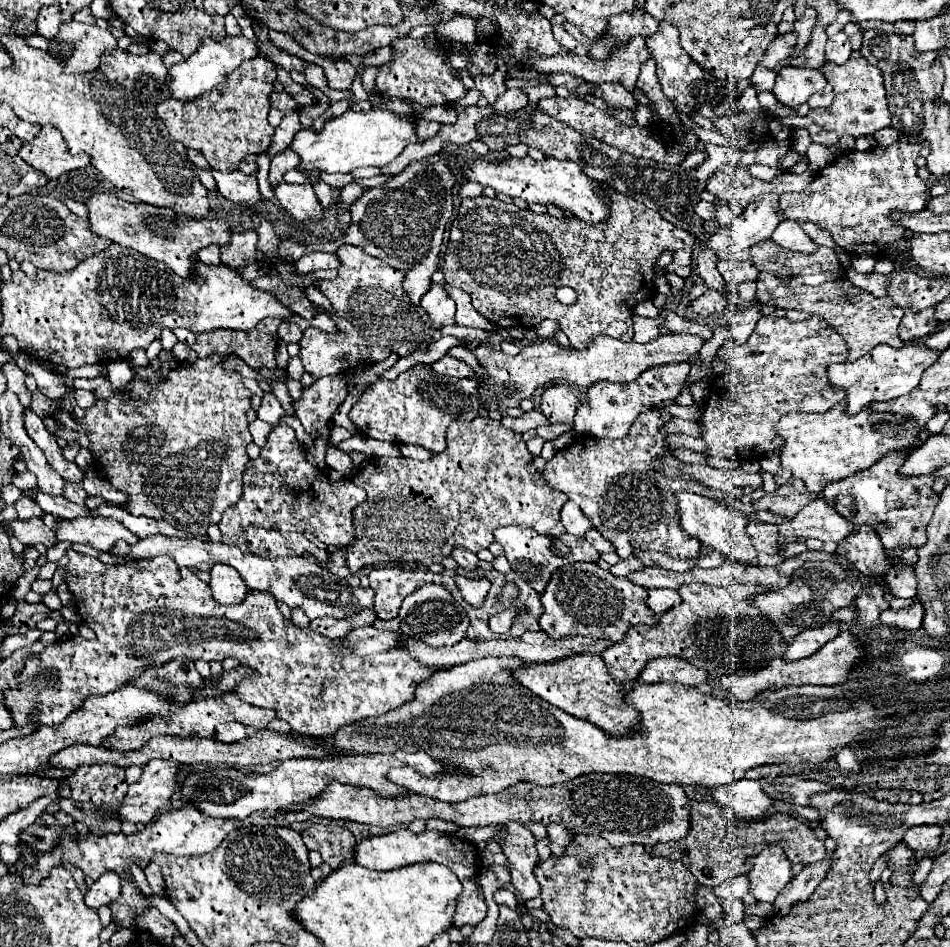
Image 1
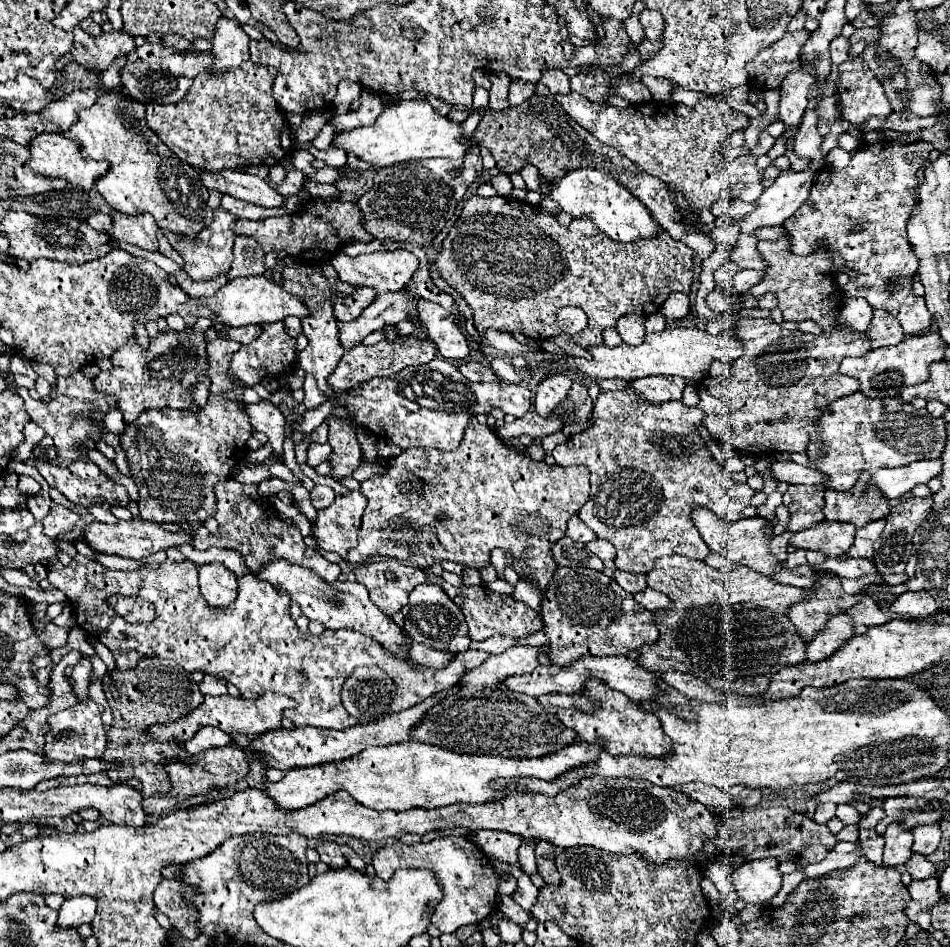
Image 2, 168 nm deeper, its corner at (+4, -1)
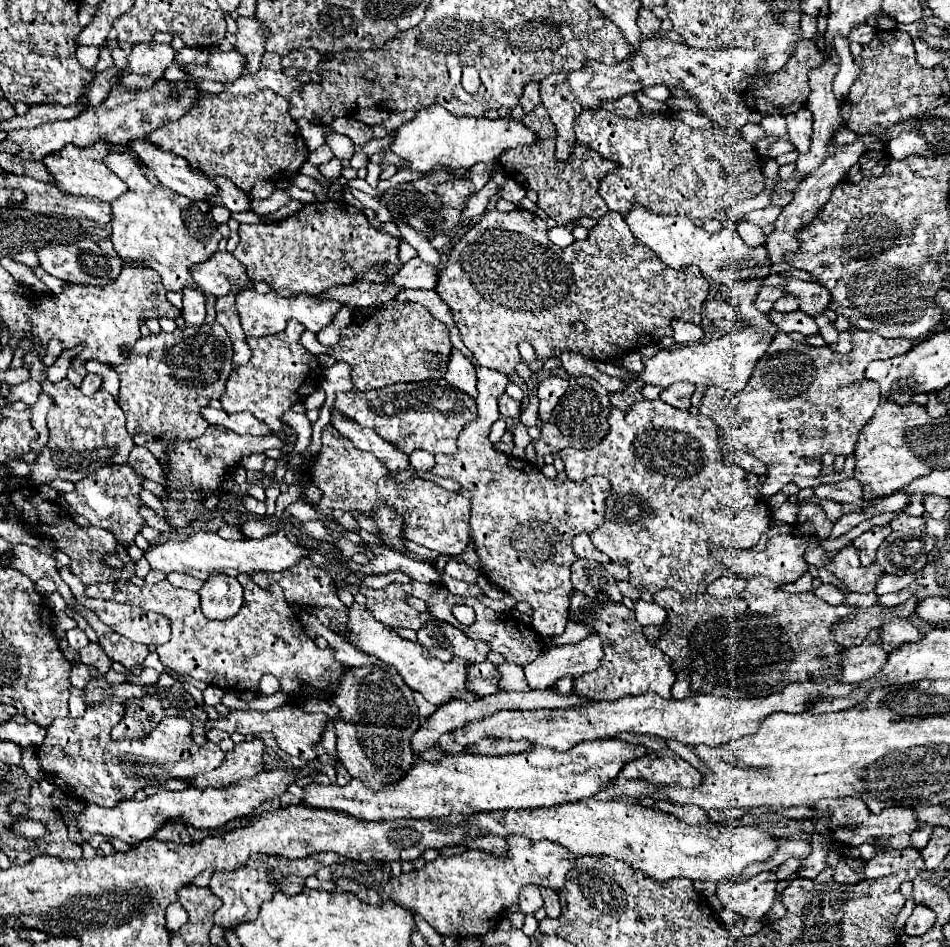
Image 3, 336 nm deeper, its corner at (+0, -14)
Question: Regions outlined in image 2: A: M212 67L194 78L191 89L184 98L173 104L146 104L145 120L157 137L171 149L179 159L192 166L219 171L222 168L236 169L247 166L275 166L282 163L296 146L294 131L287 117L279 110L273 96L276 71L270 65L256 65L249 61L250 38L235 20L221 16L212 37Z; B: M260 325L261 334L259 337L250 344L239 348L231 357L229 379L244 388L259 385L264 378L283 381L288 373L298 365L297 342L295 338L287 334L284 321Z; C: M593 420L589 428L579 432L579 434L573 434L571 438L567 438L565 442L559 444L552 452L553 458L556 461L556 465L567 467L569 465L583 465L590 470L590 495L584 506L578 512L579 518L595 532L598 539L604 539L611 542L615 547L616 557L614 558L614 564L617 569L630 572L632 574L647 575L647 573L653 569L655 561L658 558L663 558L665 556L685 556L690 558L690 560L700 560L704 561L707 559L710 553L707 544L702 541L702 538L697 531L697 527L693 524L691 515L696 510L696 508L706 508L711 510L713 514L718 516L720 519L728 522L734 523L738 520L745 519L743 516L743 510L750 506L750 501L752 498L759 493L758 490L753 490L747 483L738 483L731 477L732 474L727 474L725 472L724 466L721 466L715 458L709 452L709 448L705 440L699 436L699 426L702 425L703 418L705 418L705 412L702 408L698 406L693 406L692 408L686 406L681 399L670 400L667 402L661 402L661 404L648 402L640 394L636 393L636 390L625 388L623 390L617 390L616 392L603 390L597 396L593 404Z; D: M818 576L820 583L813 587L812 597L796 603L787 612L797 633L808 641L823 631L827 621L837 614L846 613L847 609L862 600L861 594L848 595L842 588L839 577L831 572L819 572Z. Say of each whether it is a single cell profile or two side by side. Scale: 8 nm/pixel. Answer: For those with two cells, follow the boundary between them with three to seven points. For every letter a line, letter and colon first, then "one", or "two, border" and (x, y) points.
A: two, border (248, 61), (243, 61), (239, 65), (228, 68), (220, 75), (211, 75), (207, 72)
B: one
C: one
D: one

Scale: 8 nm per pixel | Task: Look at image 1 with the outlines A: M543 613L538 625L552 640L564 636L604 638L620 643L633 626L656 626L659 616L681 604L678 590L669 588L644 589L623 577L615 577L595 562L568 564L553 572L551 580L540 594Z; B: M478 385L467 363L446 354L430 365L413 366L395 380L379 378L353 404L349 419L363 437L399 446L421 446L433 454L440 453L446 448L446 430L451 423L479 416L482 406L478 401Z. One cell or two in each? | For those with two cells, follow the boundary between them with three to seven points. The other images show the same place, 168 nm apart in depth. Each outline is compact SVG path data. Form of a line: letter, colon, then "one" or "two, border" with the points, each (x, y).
A: two, border (648, 590), (646, 604), (658, 616)
B: two, border (430, 365), (434, 372), (440, 374), (473, 378)

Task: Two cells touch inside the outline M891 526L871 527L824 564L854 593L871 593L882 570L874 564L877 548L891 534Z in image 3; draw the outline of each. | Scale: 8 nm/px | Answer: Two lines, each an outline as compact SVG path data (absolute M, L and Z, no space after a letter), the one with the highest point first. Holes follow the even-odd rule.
M883 525L880 527L871 527L865 533L859 535L852 544L859 550L860 565L869 567L874 564L877 548L891 534L891 526Z
M852 542L837 551L835 557L828 559L824 567L841 579L851 592L861 594L874 591L876 579L882 574L876 564L869 567L860 565L859 550Z

